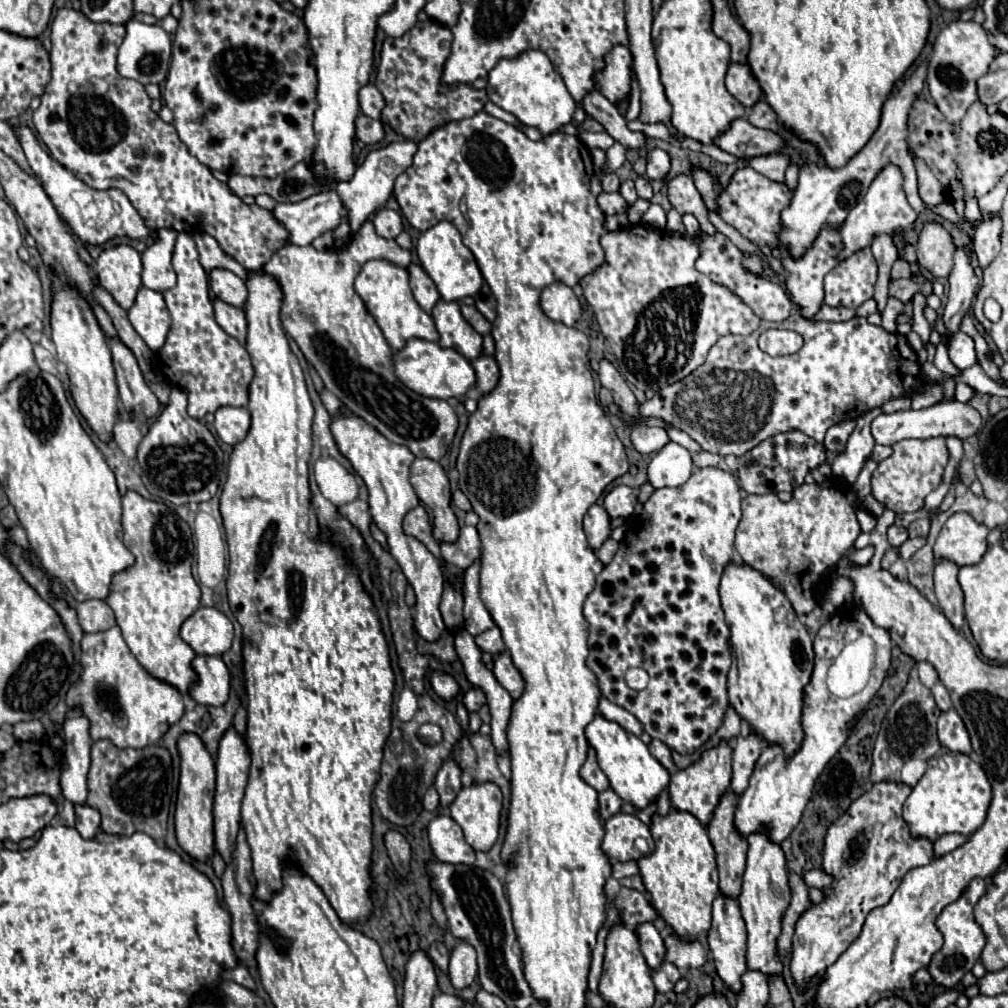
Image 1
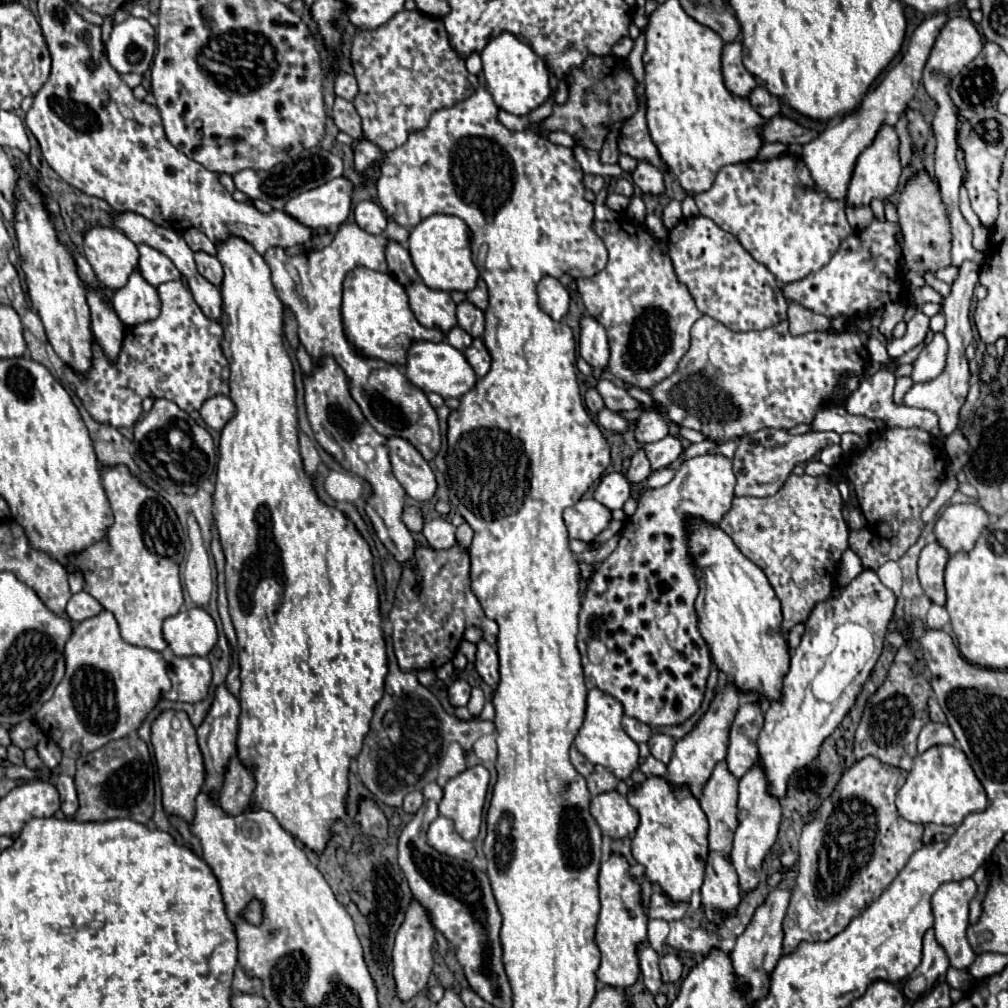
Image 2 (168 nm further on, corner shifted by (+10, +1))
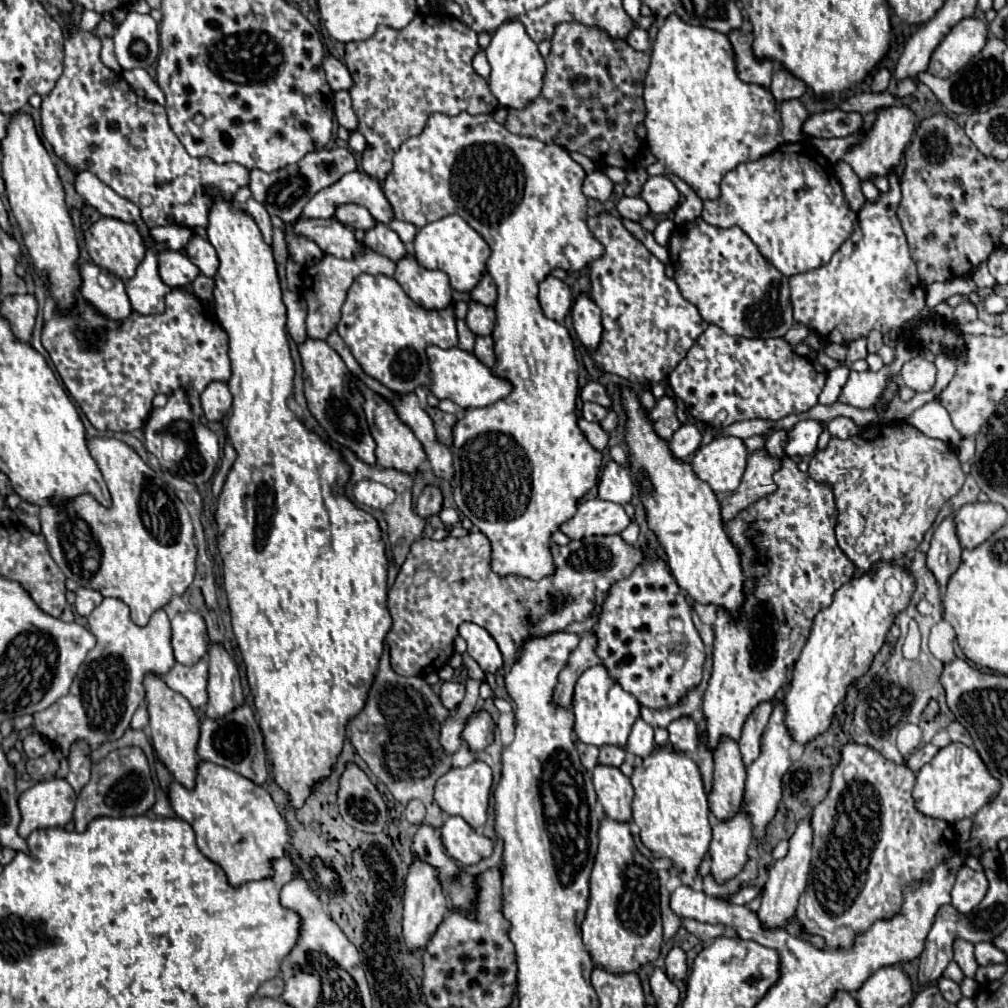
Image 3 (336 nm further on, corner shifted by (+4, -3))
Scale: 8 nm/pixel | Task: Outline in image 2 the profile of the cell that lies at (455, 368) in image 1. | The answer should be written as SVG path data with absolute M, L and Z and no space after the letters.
M416 341L412 343L410 351L408 351L408 363L404 367L404 373L406 377L416 385L420 387L424 393L438 393L440 397L448 399L448 397L456 397L460 399L464 393L468 393L478 377L474 373L474 369L470 367L470 363L466 361L464 353L454 349L452 345L448 345L446 341L440 341L440 343L430 343L430 341Z

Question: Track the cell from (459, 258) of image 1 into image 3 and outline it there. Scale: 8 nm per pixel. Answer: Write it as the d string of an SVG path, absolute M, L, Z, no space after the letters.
M448 215L424 225L414 239L414 257L426 269L444 271L450 279L450 287L458 293L472 291L486 271L486 259L490 257L488 243L460 217Z

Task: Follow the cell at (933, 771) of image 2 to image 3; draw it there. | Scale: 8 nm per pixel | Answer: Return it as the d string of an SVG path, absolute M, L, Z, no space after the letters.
M950 743L940 749L936 757L926 763L916 775L916 787L912 791L916 809L934 819L942 819L950 825L974 817L978 809L990 803L998 795L998 781L986 771L986 765L978 757L978 753L962 743Z

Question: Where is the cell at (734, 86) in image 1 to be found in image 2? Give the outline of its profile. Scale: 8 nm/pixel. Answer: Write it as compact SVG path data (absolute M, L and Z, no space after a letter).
M732 41L724 45L722 73L724 73L726 87L738 97L748 97L750 91L758 85L756 77L748 73L746 67L742 65L742 43L740 41Z

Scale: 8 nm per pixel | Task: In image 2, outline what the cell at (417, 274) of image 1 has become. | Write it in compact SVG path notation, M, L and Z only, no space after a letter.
M388 239L388 247L386 247L386 263L390 265L388 273L392 277L396 277L402 285L408 285L410 281L414 281L418 277L414 265L412 265L412 259L410 259L410 253L408 249L404 249L400 243Z

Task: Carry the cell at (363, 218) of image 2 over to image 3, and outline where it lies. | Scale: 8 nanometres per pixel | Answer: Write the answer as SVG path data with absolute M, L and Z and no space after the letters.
M346 205L346 207L338 207L336 211L336 219L344 225L350 225L354 229L362 229L362 231L370 231L376 227L376 219L370 215L370 211L366 211L366 207L360 205Z

